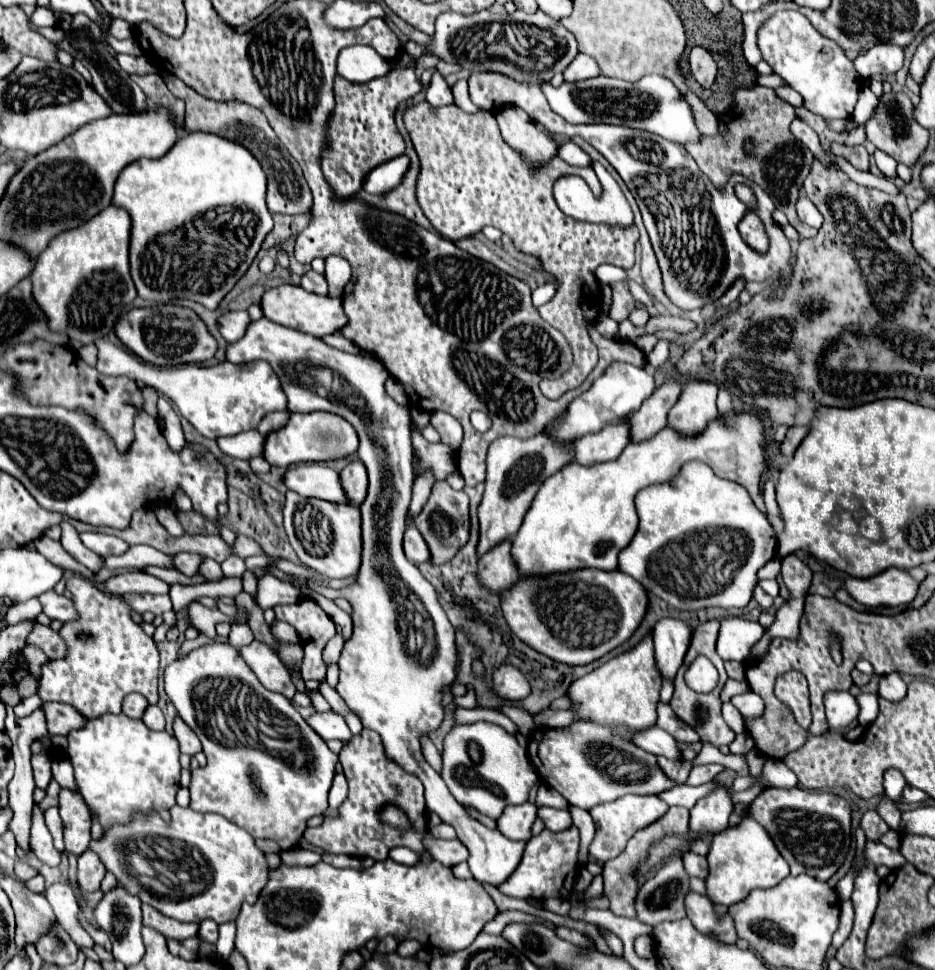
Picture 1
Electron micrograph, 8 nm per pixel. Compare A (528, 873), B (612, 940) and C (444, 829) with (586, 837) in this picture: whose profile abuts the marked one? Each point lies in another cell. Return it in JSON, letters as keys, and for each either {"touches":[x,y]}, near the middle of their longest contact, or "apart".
{"A":{"touches":[578,845]},"B":"apart","C":"apart"}

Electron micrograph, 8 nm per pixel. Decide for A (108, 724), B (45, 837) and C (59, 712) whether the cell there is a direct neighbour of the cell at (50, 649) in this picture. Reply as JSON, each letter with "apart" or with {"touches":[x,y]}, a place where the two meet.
{"A":"apart","B":"apart","C":"apart"}

